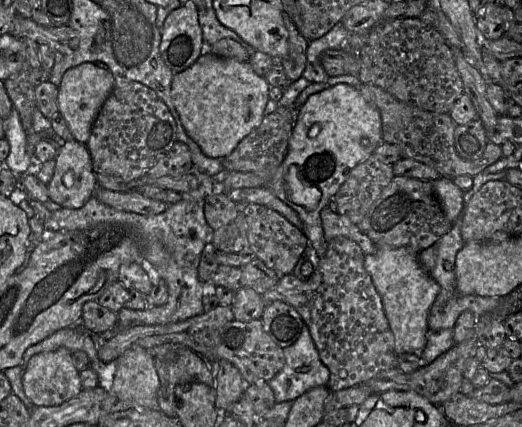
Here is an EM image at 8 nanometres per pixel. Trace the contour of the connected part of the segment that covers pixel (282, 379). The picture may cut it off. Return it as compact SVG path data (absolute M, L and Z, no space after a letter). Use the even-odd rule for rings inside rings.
M305 324L297 341L283 348L283 353L284 366L268 381L277 403L294 401L314 387L328 385L329 369L321 361Z

